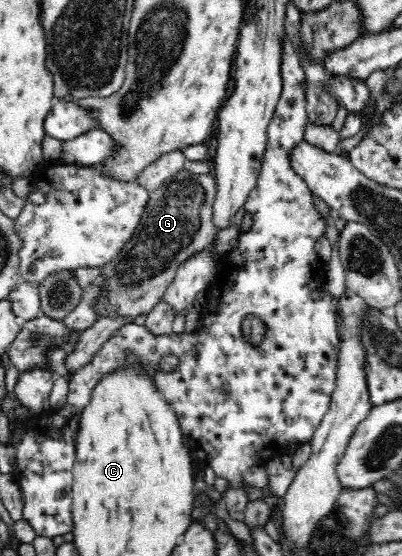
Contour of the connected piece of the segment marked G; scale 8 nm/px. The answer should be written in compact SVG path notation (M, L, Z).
M186 169L176 174L176 176L169 178L164 184L160 185L160 188L157 188L153 191L149 191L149 199L144 212L142 212L140 216L139 225L136 226L130 238L128 238L128 240L126 240L126 242L122 244L120 252L118 252L118 254L116 254L116 256L114 256L114 258L112 258L110 262L106 262L106 264L103 265L101 268L101 274L99 278L102 279L103 292L101 293L101 296L98 299L94 300L94 304L90 306L90 309L94 309L94 313L96 313L97 319L101 319L102 317L118 317L118 319L122 319L122 321L124 321L124 324L132 323L134 322L137 316L140 316L140 314L147 315L154 308L154 306L156 306L156 303L160 302L160 299L163 298L164 292L170 286L170 283L174 280L176 269L185 260L188 260L190 256L196 254L196 252L202 252L204 248L209 247L212 244L217 232L217 228L213 223L213 204L215 203L216 195L216 183L214 182L214 178L212 178L211 175L192 174L186 171Z

